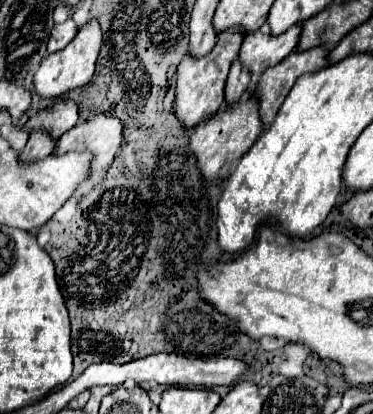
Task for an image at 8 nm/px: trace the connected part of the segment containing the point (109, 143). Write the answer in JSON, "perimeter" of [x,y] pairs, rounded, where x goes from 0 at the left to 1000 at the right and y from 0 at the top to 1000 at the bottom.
{"perimeter":[[[279,275],[241,280],[231,295],[204,300],[193,314],[182,314],[172,329],[155,333],[145,372],[172,372],[188,362],[247,367],[252,372],[247,415],[241,415],[247,425],[231,454],[257,449],[273,435],[279,411],[300,396],[306,372],[316,367],[332,338],[327,314],[332,314],[327,290],[306,280],[279,280]]]}

